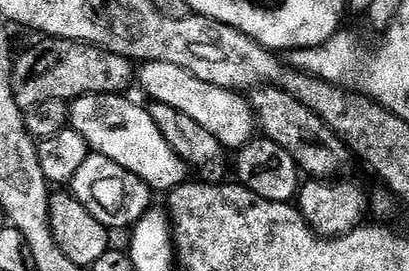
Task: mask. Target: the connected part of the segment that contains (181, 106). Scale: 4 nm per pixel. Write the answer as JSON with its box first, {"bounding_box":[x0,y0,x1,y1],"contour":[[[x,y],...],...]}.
{"bounding_box":[135,60,249,136],"contour":[[[144,60],[138,66],[135,79],[137,85],[139,83],[144,93],[155,102],[173,109],[174,114],[189,117],[195,124],[203,124],[203,127],[213,136],[220,134],[219,126],[235,128],[241,117],[241,109],[246,105],[248,108],[249,105],[248,100],[242,94],[205,83],[193,76],[191,72],[177,65],[171,65],[171,63]]]}

